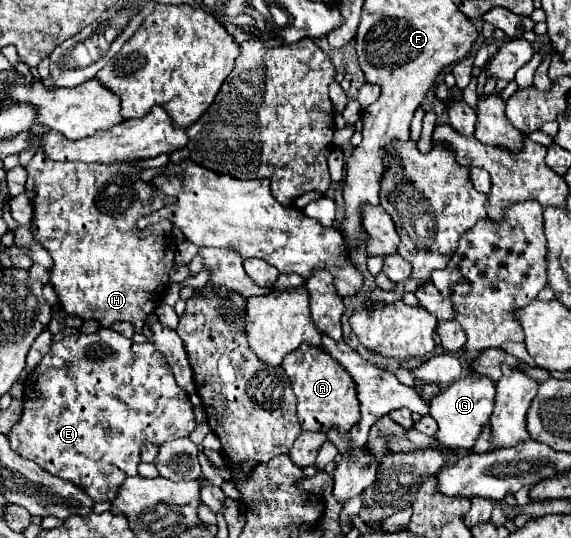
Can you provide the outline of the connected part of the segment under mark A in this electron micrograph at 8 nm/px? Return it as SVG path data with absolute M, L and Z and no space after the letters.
M302 343L296 351L290 351L284 357L282 369L292 381L294 395L298 399L298 419L302 423L302 429L306 431L328 431L328 427L336 427L338 431L348 433L352 425L360 419L360 401L356 397L356 383L336 363L336 359L330 359L330 353L324 351L324 347L314 347L308 343Z

